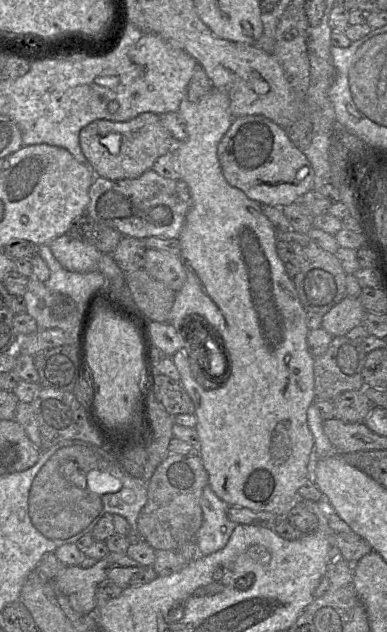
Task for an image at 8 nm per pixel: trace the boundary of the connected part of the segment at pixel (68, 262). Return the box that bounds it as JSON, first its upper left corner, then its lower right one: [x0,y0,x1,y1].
[49,234,103,273]

